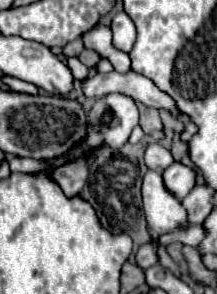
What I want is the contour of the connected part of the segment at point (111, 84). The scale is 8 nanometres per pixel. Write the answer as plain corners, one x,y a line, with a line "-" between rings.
129,71
129,73
97,73
93,79
85,79
83,81
83,91
87,97
105,97
109,93
123,93
127,97
131,97
137,103
143,103
147,107
163,107
167,111
171,111
177,119
181,119
183,123
189,121
187,115
181,115
173,103
173,99
159,91
151,79

